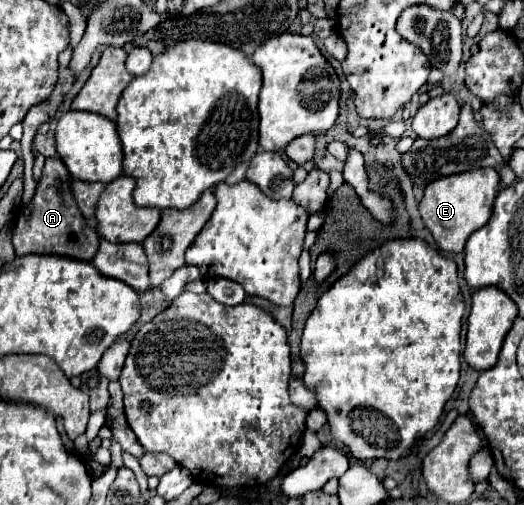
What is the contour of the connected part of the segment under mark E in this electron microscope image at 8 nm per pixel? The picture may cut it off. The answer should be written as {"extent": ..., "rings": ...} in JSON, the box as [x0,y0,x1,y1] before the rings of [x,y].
{"extent":[420,168,498,252],"rings":[[[482,168],[454,174],[450,178],[438,178],[424,188],[420,216],[442,252],[462,252],[468,236],[490,220],[492,204],[498,194],[498,178],[494,168]]]}

